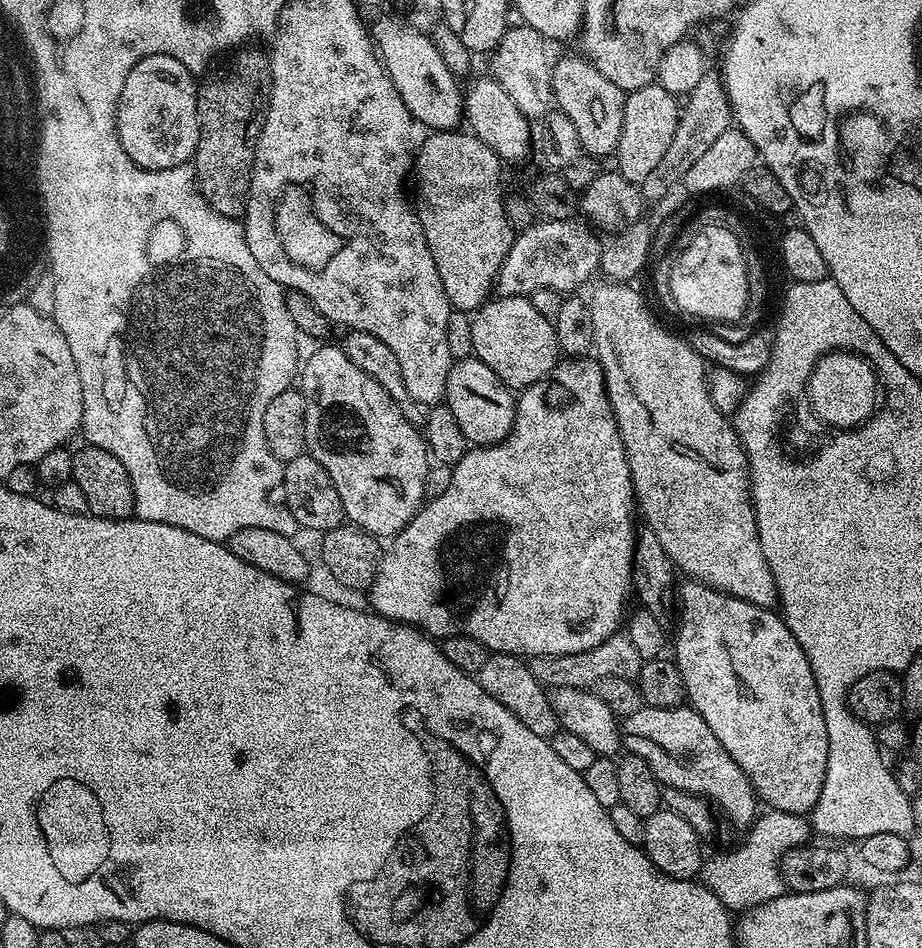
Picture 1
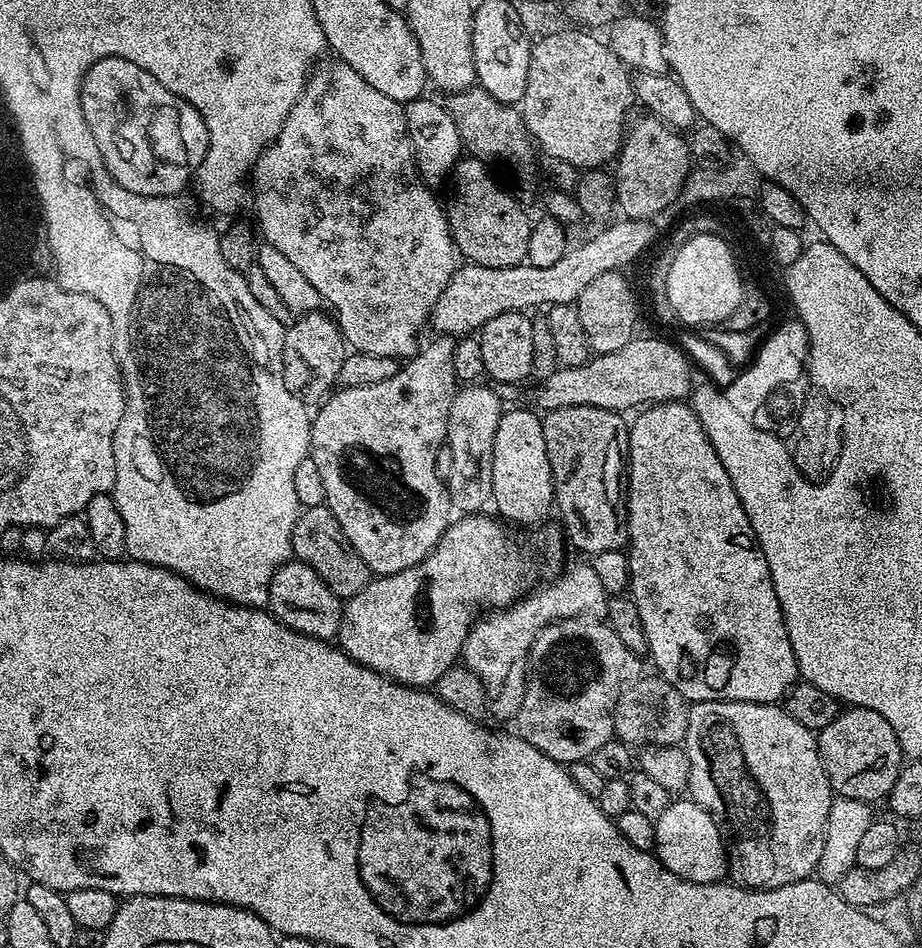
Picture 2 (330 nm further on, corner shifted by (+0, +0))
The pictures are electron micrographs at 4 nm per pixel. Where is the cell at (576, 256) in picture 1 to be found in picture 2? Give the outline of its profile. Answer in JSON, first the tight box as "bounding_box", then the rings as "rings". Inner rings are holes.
{"bounding_box":[310,334,458,576],"rings":[[[443,334],[437,335],[428,345],[421,347],[416,355],[411,357],[401,368],[396,371],[394,378],[386,378],[386,382],[374,382],[370,386],[354,386],[353,388],[340,388],[333,391],[319,405],[320,413],[311,417],[312,443],[310,445],[310,458],[314,466],[322,474],[322,486],[326,486],[326,498],[324,504],[338,518],[338,526],[346,534],[346,538],[358,550],[362,562],[376,576],[389,576],[398,574],[418,562],[422,562],[432,553],[434,546],[444,537],[444,531],[448,528],[454,516],[452,500],[448,497],[448,485],[445,477],[436,472],[435,459],[438,458],[438,450],[448,439],[448,419],[450,418],[450,406],[454,402],[458,391],[458,381],[454,370],[454,354],[457,341],[453,337]]]}

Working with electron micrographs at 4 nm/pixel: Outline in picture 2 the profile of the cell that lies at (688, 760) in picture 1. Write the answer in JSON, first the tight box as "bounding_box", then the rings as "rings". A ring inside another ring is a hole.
{"bounding_box":[682,700,834,890],"rings":[[[702,700],[689,707],[686,734],[682,741],[684,754],[690,766],[686,792],[694,803],[705,808],[719,824],[720,831],[726,841],[728,872],[735,883],[753,890],[767,890],[809,879],[815,873],[818,862],[822,858],[824,831],[834,799],[832,787],[826,778],[826,770],[822,766],[822,758],[818,754],[816,737],[817,733],[802,726],[802,722],[794,722],[794,718],[790,718],[787,710],[776,704],[743,704],[733,700]]]}

